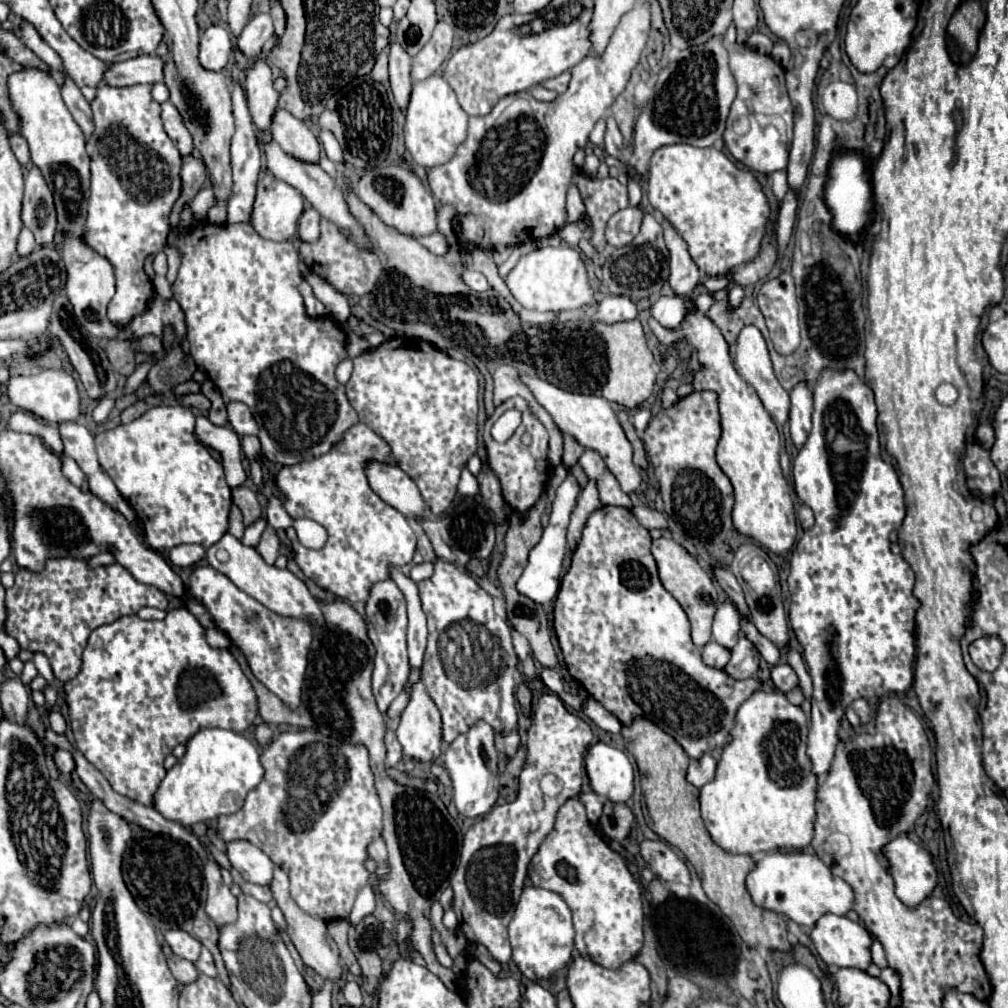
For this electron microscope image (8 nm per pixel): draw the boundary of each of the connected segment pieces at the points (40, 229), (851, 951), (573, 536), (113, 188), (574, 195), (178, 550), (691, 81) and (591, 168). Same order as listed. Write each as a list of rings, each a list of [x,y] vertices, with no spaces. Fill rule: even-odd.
[[[35,165],[25,175],[23,223],[33,231],[35,239],[39,239],[39,245],[53,243],[53,235],[57,227],[53,193]]]
[[[823,915],[809,933],[818,956],[828,967],[853,967],[865,971],[871,965],[871,933],[847,917]]]
[[[589,481],[577,499],[577,507],[571,513],[571,525],[567,529],[567,541],[569,541],[571,551],[577,547],[579,539],[581,539],[581,531],[587,523],[587,517],[593,511],[597,511],[599,507],[601,507],[601,503],[599,503],[599,495],[595,489],[595,481]]]
[[[99,85],[97,97],[91,103],[95,117],[95,133],[87,141],[87,153],[91,157],[91,199],[87,213],[87,235],[85,241],[115,267],[117,293],[107,307],[107,317],[113,325],[125,327],[133,317],[145,313],[149,299],[155,289],[149,281],[143,263],[151,253],[163,249],[169,235],[169,213],[181,193],[181,155],[173,141],[167,137],[161,123],[161,105],[151,97],[151,85],[133,87],[109,87]]]
[[[571,185],[567,191],[567,223],[579,221],[583,217],[583,213],[585,213],[585,205],[583,205],[581,193],[575,185]]]
[[[177,545],[175,549],[171,549],[169,559],[177,567],[191,567],[205,559],[205,553],[207,551],[201,545]]]
[[[711,37],[703,45],[681,51],[681,57],[677,61],[671,61],[659,73],[653,95],[635,123],[633,155],[629,159],[629,167],[645,175],[653,151],[667,143],[711,147],[717,139],[723,137],[733,99],[735,79],[727,65],[727,49],[719,37]]]
[[[588,153],[585,157],[582,170],[585,174],[591,177],[596,177],[599,166],[600,166],[599,158],[593,153]]]

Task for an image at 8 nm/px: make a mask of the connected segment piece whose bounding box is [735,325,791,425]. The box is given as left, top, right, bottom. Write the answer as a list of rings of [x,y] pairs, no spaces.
[[[745,327],[737,339],[737,345],[735,345],[735,367],[739,371],[739,375],[755,387],[763,407],[769,411],[769,415],[773,417],[775,423],[779,425],[785,425],[787,419],[789,419],[789,407],[791,407],[791,401],[789,401],[789,393],[779,385],[779,381],[775,379],[775,373],[773,373],[773,367],[771,367],[771,359],[769,359],[769,351],[767,351],[767,345],[765,345],[765,339],[763,335],[759,333],[759,329],[755,327]]]

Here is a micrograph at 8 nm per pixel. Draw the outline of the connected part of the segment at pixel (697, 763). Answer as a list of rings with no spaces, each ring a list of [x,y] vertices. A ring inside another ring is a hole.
[[[705,753],[701,759],[691,761],[687,771],[687,781],[693,783],[695,787],[703,787],[705,783],[711,783],[715,779],[715,769],[717,769],[717,759],[711,753]]]

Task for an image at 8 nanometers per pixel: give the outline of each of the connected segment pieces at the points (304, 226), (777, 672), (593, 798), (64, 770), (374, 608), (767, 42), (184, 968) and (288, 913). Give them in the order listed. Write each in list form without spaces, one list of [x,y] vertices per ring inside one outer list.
[[[313,207],[303,211],[303,215],[299,219],[299,237],[303,241],[315,243],[319,239],[319,219],[321,219],[321,215]]]
[[[779,663],[771,669],[771,679],[775,683],[775,687],[781,693],[789,693],[791,689],[795,689],[799,685],[799,679],[795,675],[795,671],[789,667],[788,663]]]
[[[587,791],[587,793],[581,793],[579,795],[579,801],[583,803],[585,811],[587,811],[587,819],[591,823],[597,823],[599,817],[601,817],[601,811],[603,811],[603,801],[601,797],[595,793],[595,791]]]
[[[65,749],[55,751],[55,765],[61,775],[69,775],[75,769],[75,763],[71,761],[71,753],[67,753]]]
[[[395,581],[375,583],[371,587],[371,595],[367,599],[365,617],[369,627],[369,639],[373,641],[377,655],[375,655],[375,669],[373,669],[373,695],[377,699],[377,707],[381,713],[387,711],[391,701],[403,691],[407,677],[409,677],[409,659],[407,659],[407,639],[405,639],[405,609],[403,609],[403,593],[395,585]]]
[[[757,31],[749,35],[749,39],[747,39],[747,45],[749,45],[751,49],[755,49],[755,51],[763,53],[763,55],[769,55],[769,53],[771,53],[771,49],[773,49],[773,41],[771,41],[767,35],[763,35],[763,33],[757,33]]]
[[[163,943],[163,953],[167,955],[167,963],[169,963],[169,969],[171,969],[171,973],[173,973],[173,977],[179,981],[179,983],[191,983],[191,981],[195,981],[197,979],[197,969],[195,969],[195,965],[191,963],[191,961],[187,961],[187,959],[181,959],[181,957],[177,957],[171,949],[169,949],[169,945],[167,943]]]
[[[275,867],[275,875],[273,875],[273,883],[271,883],[271,891],[273,891],[273,897],[279,905],[279,909],[285,913],[285,919],[287,919],[287,933],[295,945],[295,949],[299,951],[303,963],[307,967],[311,967],[315,973],[319,973],[323,979],[329,979],[329,981],[339,981],[341,979],[341,973],[343,973],[343,967],[339,963],[339,949],[337,949],[337,943],[333,941],[333,937],[327,933],[327,923],[305,913],[291,897],[289,893],[289,879],[285,875],[285,871],[281,867]]]

